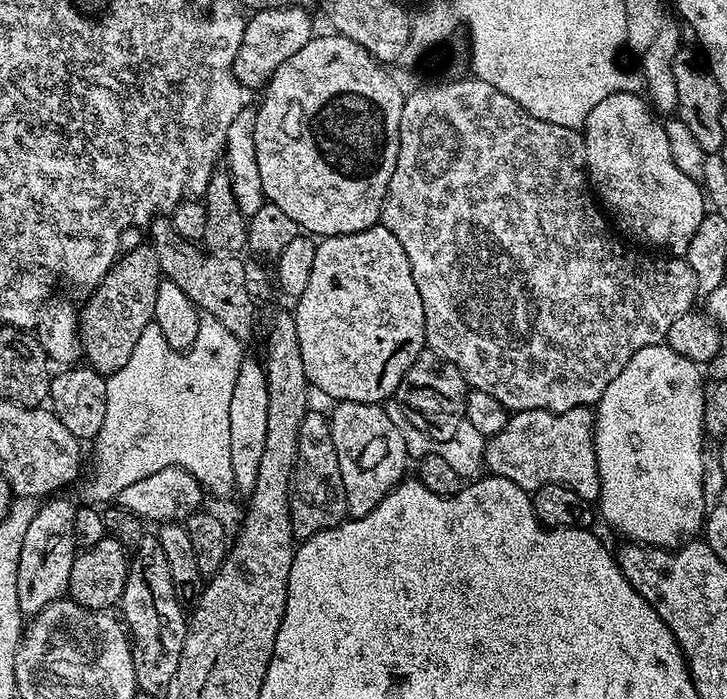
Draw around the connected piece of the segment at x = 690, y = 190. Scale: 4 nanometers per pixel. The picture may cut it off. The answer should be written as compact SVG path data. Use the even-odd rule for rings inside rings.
M629 90L627 92L619 92L618 94L610 94L610 98L602 98L602 102L598 102L598 106L594 106L594 110L590 110L590 114L586 118L582 129L584 162L588 179L595 195L598 197L599 203L607 209L615 223L617 220L634 239L645 240L646 243L653 244L656 248L661 248L664 251L661 253L671 254L673 257L680 258L687 253L690 246L690 238L694 238L694 230L698 230L698 222L702 222L702 218L706 215L706 193L697 180L687 177L678 166L678 162L674 162L674 154L670 154L670 138L666 138L666 130L664 129L665 121L653 111L649 101L643 95L640 95L641 97L635 96L634 93L635 91Z

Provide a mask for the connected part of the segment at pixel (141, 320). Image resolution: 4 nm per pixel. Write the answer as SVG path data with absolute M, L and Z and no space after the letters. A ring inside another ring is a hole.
M147 243L129 248L108 269L99 284L91 289L92 297L78 312L78 331L82 356L95 372L111 374L122 370L134 354L142 330L153 323L158 286L162 279L158 254Z

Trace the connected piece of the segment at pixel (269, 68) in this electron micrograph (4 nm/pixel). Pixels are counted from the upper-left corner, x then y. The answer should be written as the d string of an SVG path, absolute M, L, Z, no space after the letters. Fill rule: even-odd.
M262 8L253 11L247 17L242 46L238 46L238 54L232 63L232 72L245 90L263 89L272 76L286 62L286 58L294 58L306 42L310 42L314 35L312 16L304 8Z

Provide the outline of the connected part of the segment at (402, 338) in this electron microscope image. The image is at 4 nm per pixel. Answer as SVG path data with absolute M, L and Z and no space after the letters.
M377 222L374 227L354 234L323 237L316 245L314 270L310 270L310 283L306 285L306 290L295 301L295 304L294 315L298 326L298 346L302 350L302 366L306 366L306 378L315 391L317 388L322 395L329 396L332 402L349 400L350 402L380 404L395 397L406 370L410 370L410 366L418 358L418 354L425 351L422 298L418 294L418 286L414 286L414 274L410 270L410 258L406 258L406 250L402 250L402 242L398 242L398 238L394 238L392 231L384 227L383 223Z

